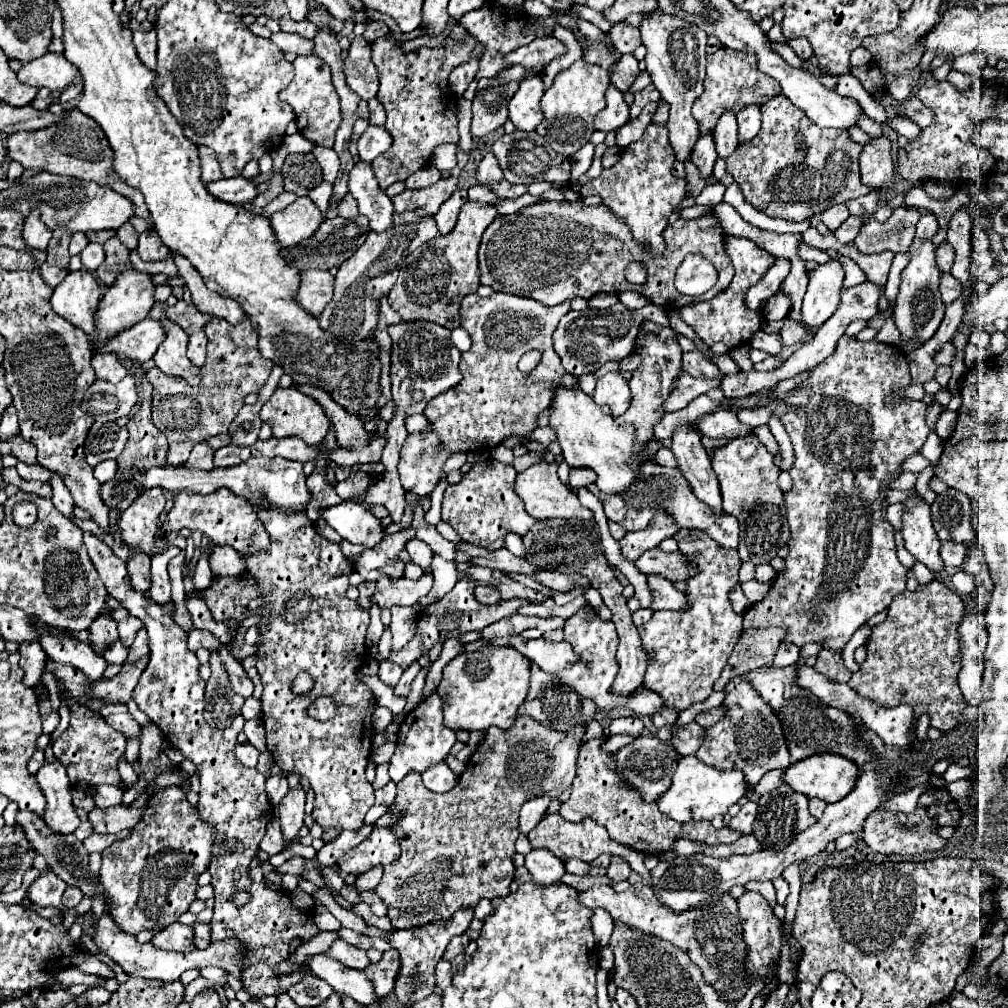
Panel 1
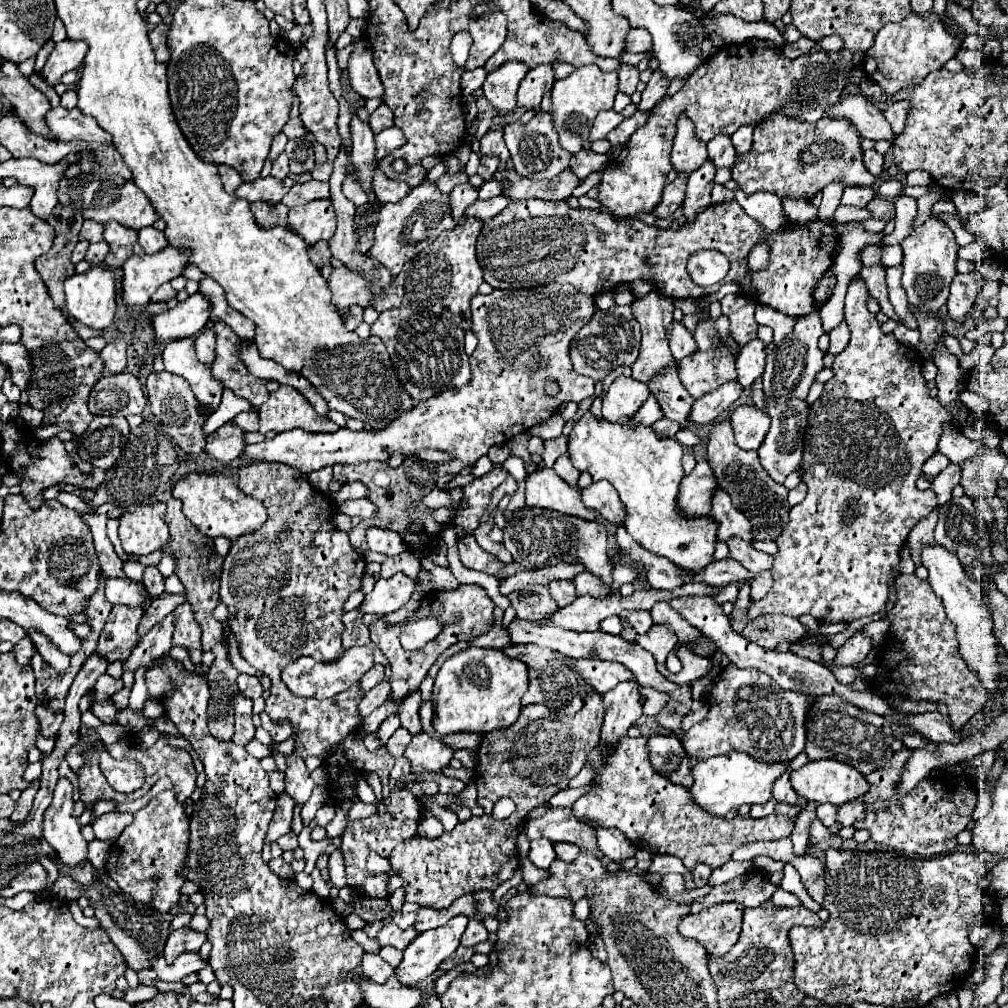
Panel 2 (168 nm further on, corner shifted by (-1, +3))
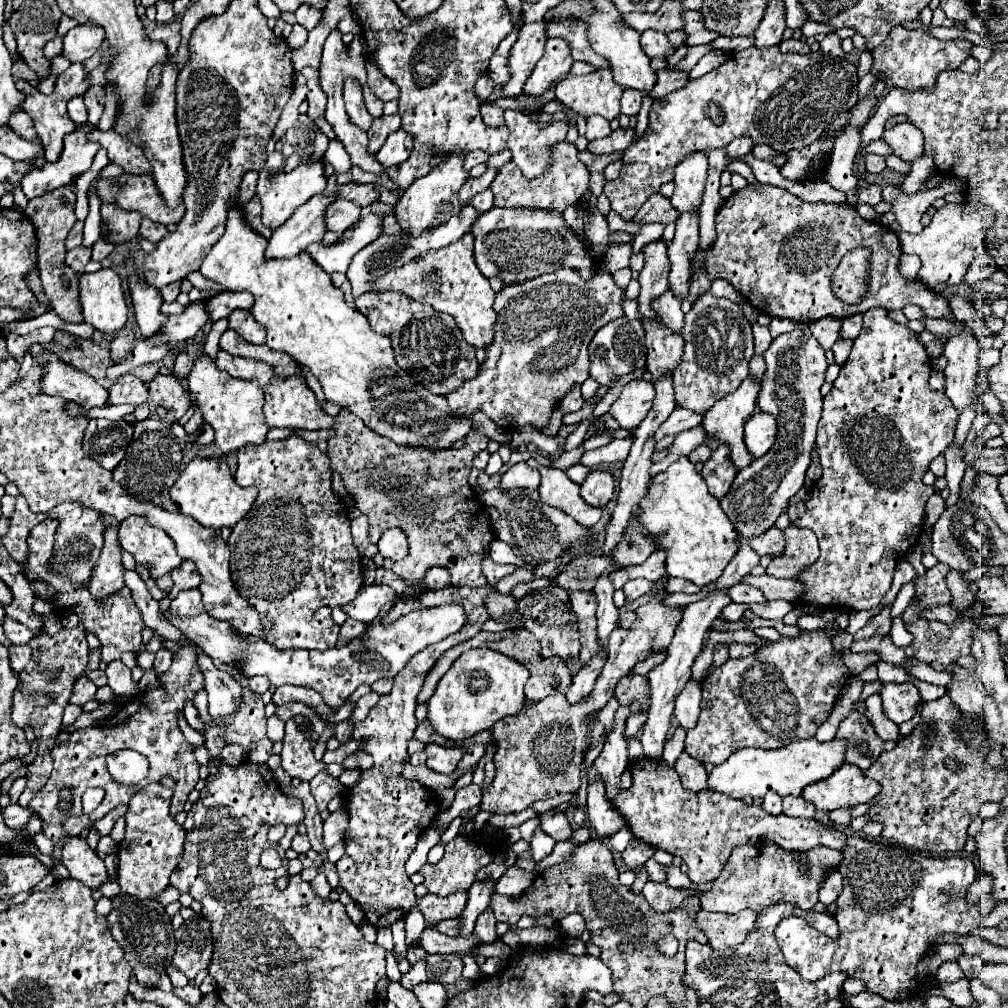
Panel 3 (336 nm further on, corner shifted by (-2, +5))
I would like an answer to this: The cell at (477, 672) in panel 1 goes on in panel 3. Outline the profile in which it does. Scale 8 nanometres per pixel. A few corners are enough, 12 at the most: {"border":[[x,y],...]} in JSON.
{"border":[[488,648],[456,658],[428,700],[468,740],[524,708],[528,672]]}

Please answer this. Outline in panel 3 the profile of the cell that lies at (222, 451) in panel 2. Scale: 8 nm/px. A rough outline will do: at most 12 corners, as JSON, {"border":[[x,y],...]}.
{"border":[[208,356],[188,374],[190,398],[232,452],[266,442],[258,384]]}

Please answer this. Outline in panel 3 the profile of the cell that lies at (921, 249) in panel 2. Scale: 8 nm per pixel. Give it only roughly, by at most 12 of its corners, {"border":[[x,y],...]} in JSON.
{"border":[[944,204],[920,234],[900,232],[928,288],[964,280],[994,210]]}

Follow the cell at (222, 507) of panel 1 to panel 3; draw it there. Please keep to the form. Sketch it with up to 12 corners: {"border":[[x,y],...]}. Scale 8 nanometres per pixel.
{"border":[[192,458],[170,488],[180,512],[220,530],[246,516],[254,486],[226,462]]}

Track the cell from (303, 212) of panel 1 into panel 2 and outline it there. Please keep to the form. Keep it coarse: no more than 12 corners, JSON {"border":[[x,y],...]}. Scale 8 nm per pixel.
{"border":[[329,200],[295,206],[287,224],[309,246],[329,240],[337,220]]}

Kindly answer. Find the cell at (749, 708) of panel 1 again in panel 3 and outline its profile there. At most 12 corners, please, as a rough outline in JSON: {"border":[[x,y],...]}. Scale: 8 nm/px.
{"border":[[826,632],[728,660],[702,682],[686,752],[812,738],[850,680]]}

